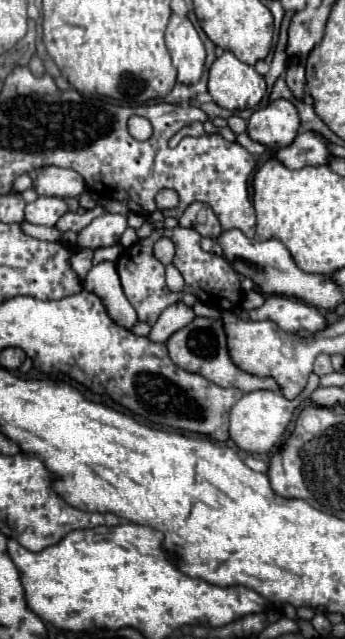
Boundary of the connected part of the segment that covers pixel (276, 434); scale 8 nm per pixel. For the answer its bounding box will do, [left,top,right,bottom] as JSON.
[230,391,300,453]

